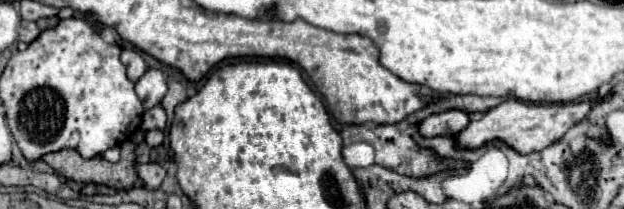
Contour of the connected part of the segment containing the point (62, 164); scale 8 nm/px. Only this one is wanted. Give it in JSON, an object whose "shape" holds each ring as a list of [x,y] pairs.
{"shape":[[[125,142],[121,160],[117,164],[107,162],[103,156],[97,156],[91,160],[81,158],[77,150],[69,150],[69,148],[47,154],[43,162],[47,162],[53,170],[57,170],[59,174],[75,182],[83,182],[83,184],[93,182],[93,184],[105,184],[117,190],[131,190],[137,180],[137,172],[133,168],[133,162],[135,162],[133,148],[135,148],[133,142]]]}

